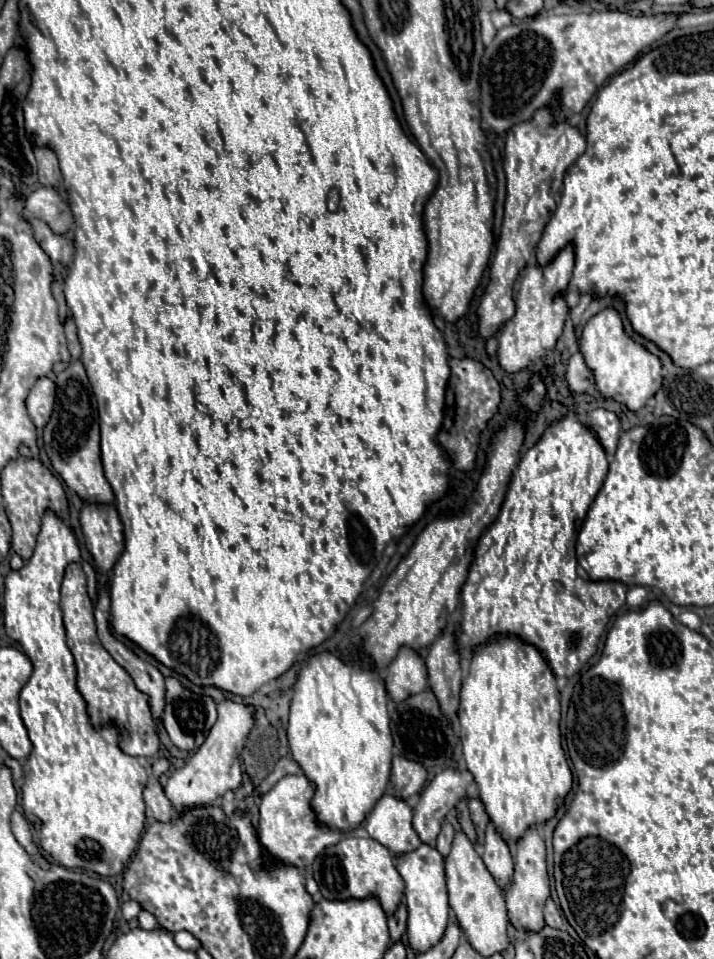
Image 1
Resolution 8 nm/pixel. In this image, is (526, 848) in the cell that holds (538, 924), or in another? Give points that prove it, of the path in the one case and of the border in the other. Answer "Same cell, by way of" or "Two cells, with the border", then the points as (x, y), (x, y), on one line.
Same cell, by way of (522, 865)

